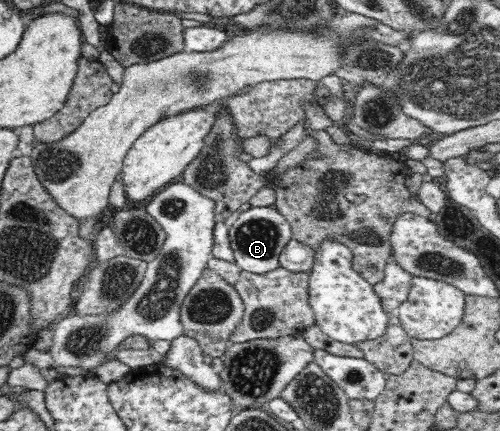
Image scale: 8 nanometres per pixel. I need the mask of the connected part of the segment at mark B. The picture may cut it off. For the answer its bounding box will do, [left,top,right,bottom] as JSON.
[229,207,292,275]

